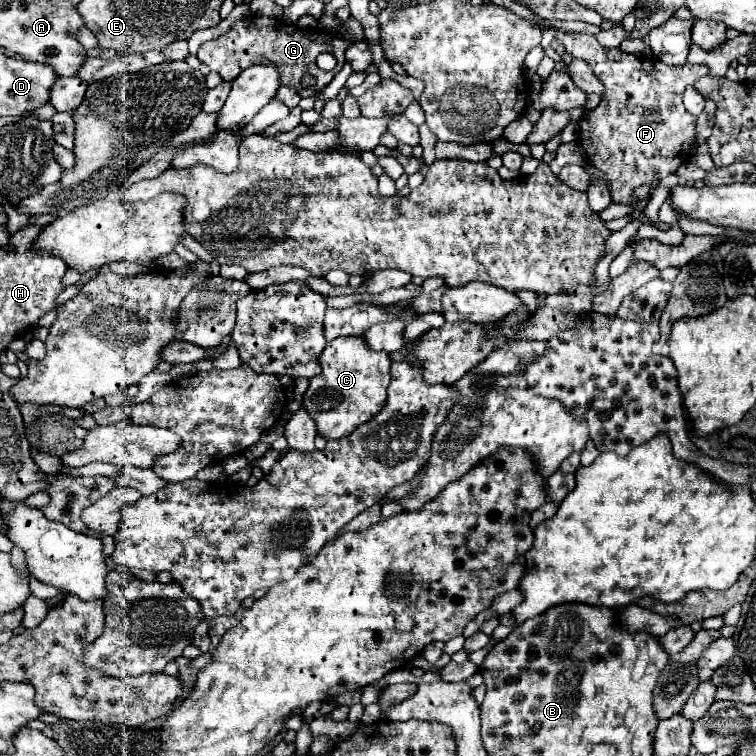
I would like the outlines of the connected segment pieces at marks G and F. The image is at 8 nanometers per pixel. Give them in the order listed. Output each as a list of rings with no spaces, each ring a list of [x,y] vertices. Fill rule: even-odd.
[[[246,16],[238,22],[232,24],[234,30],[234,36],[238,36],[238,52],[242,52],[242,48],[246,48],[246,58],[248,58],[248,64],[252,66],[254,60],[256,62],[272,62],[278,66],[278,72],[280,72],[280,84],[282,86],[292,86],[298,90],[298,94],[302,98],[308,98],[308,96],[314,96],[316,92],[320,92],[322,88],[326,88],[330,84],[330,80],[342,70],[342,64],[344,64],[344,56],[346,49],[350,46],[350,42],[343,39],[343,42],[336,40],[334,46],[330,38],[326,38],[326,34],[322,34],[320,30],[312,30],[312,32],[306,32],[302,28],[296,28],[292,24],[284,24],[284,22],[278,22],[276,18],[266,18],[266,16]],[[320,52],[332,52],[336,58],[338,58],[338,66],[332,70],[332,72],[324,72],[316,66],[316,56]],[[310,72],[318,84],[314,88],[302,88],[300,86],[300,80],[302,76]]]
[[[556,30],[556,38],[564,44],[568,54],[586,60],[592,66],[598,80],[606,86],[606,94],[598,104],[598,108],[588,110],[580,118],[578,140],[588,160],[594,164],[594,168],[598,168],[604,174],[612,202],[632,206],[648,196],[648,188],[654,178],[664,178],[690,160],[696,136],[696,118],[686,112],[682,104],[682,94],[700,76],[708,74],[708,68],[704,64],[688,64],[688,62],[684,66],[668,66],[654,58],[640,58],[622,52],[620,48],[604,48],[592,34],[570,34],[564,30]]]

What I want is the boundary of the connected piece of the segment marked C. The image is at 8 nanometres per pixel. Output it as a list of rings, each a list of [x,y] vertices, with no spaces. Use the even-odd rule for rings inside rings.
[[[346,336],[338,338],[326,344],[322,356],[320,356],[320,376],[312,378],[306,392],[304,392],[304,408],[316,422],[316,430],[326,440],[340,440],[348,434],[352,434],[358,426],[370,422],[374,414],[380,412],[382,404],[386,402],[386,388],[390,384],[390,356],[386,352],[370,352],[366,348],[366,342],[360,340],[360,336]]]

